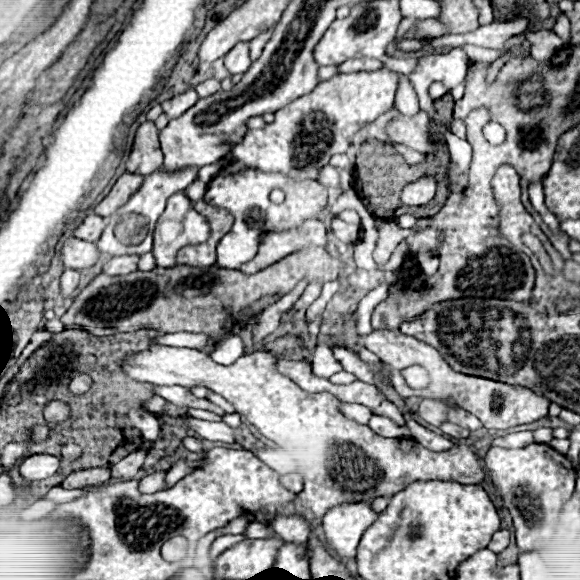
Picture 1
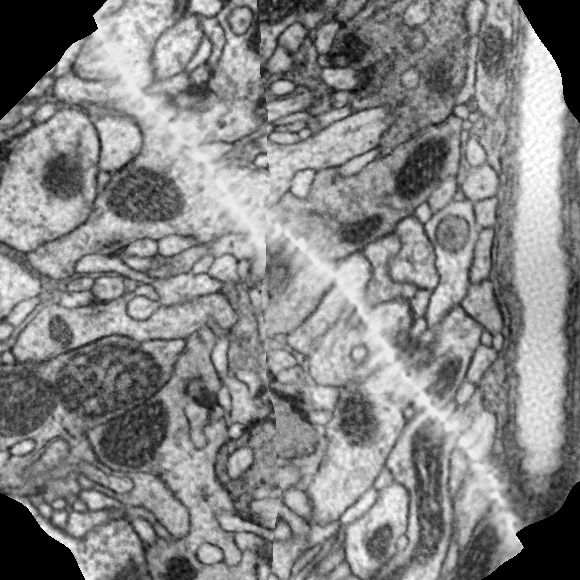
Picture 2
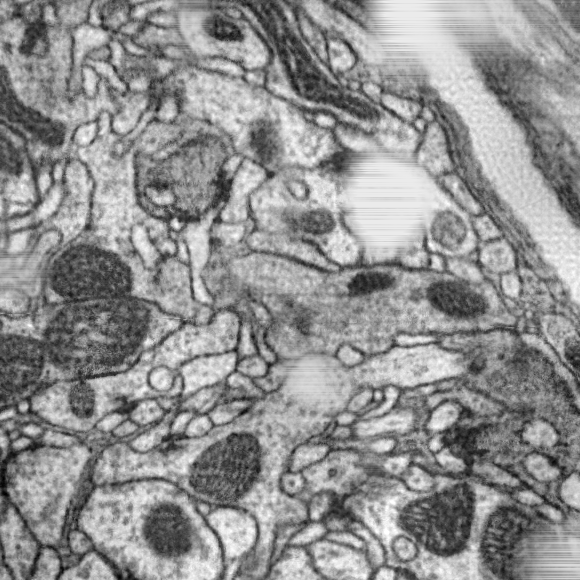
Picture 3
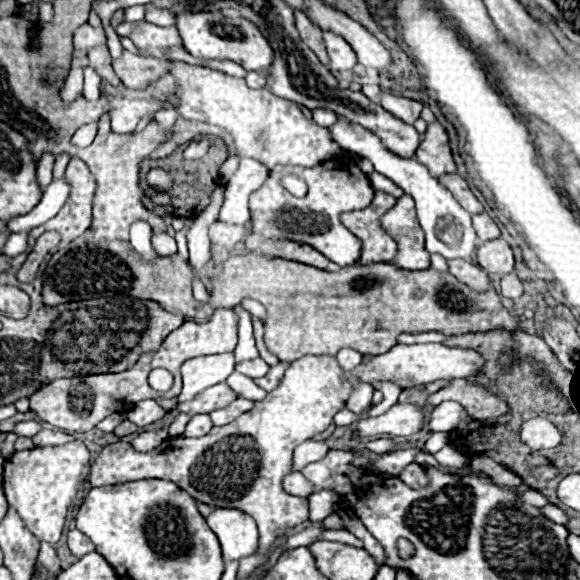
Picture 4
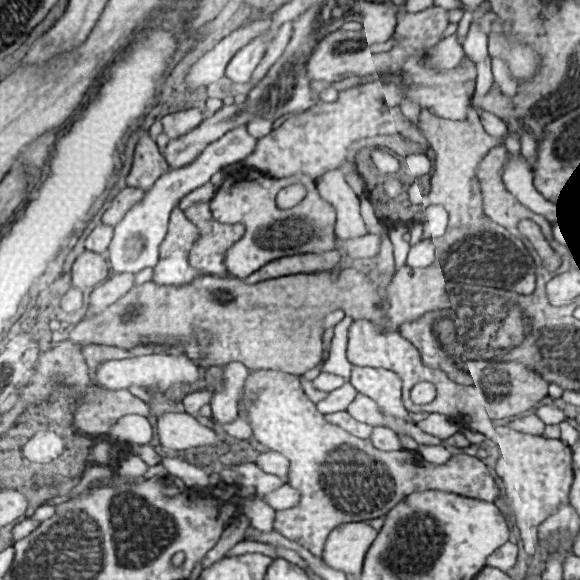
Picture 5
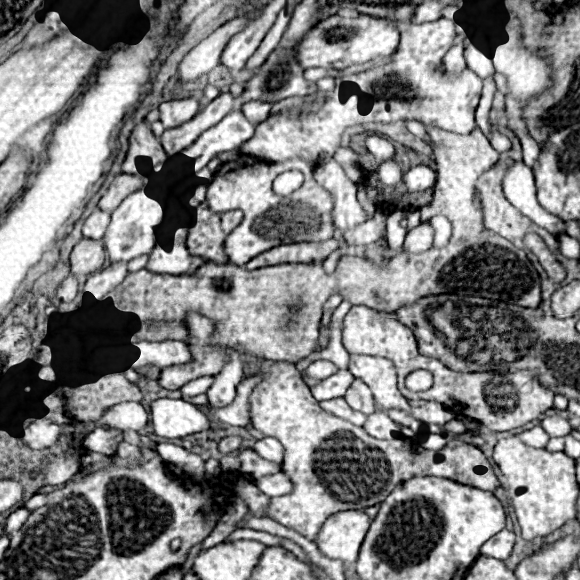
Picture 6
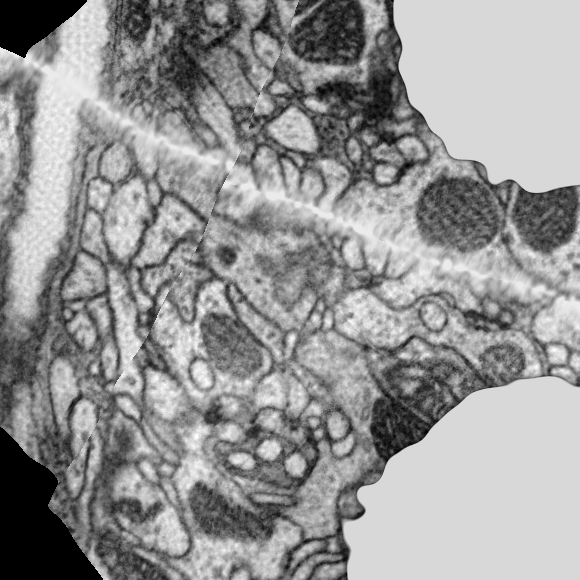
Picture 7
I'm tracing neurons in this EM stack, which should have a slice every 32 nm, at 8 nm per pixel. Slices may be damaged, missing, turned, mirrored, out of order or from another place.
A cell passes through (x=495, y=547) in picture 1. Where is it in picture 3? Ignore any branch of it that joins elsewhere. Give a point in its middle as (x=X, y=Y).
(x=78, y=544)

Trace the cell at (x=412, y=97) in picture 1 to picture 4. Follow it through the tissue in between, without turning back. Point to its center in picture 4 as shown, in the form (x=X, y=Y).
(x=166, y=119)

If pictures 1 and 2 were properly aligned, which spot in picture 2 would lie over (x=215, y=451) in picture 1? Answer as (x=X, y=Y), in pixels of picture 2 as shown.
(x=260, y=124)

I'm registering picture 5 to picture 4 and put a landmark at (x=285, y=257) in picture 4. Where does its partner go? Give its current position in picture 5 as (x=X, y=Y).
(x=298, y=270)

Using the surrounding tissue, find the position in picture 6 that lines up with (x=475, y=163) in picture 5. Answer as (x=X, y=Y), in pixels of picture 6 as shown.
(x=479, y=176)

